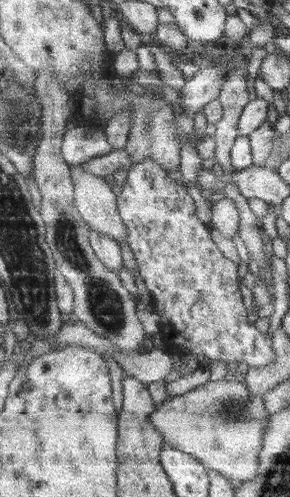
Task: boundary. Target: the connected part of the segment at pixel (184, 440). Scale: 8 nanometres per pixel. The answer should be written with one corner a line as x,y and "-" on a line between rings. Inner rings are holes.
209,380
205,384
188,391
186,394
169,397
163,403
156,404
151,422
164,436
170,448
188,452
196,456
207,469
214,469
230,480
252,481
260,471
260,452
264,447
265,431
272,415
268,415
264,405
264,394
252,396
246,382
233,380

